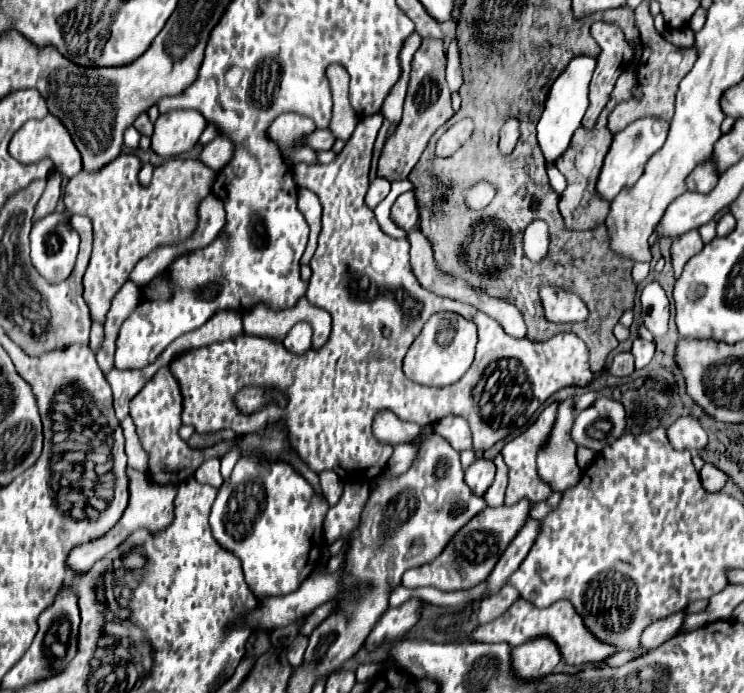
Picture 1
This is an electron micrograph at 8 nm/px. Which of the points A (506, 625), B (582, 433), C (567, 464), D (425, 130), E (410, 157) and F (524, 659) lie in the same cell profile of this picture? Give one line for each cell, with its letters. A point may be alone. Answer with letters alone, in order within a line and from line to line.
A
B
C
D E
F

